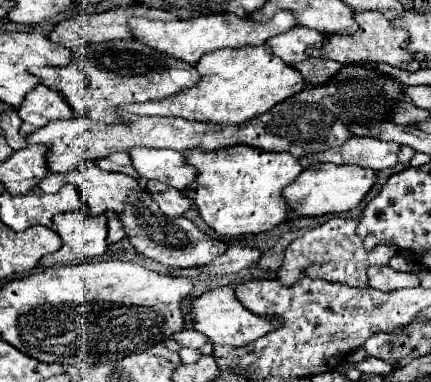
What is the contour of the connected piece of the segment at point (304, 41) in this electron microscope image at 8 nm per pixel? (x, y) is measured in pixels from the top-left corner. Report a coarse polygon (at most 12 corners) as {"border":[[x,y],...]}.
{"border":[[293,27],[267,39],[285,63],[307,59],[305,49],[321,47],[323,33]]}

